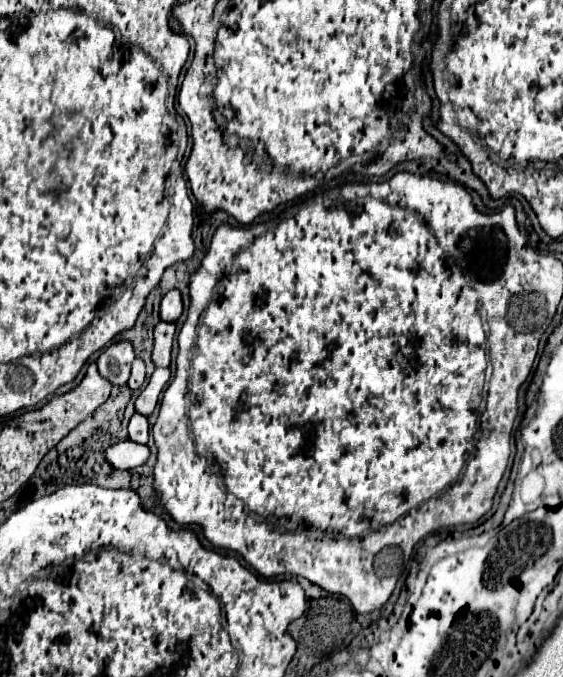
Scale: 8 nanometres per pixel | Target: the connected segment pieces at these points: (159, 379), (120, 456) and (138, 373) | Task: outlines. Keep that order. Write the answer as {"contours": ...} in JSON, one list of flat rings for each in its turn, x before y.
{"contours":[[[156,368,156,370,154,370,148,386,146,386,146,388,140,392,140,396,136,398,134,408,136,408,138,414,148,416,148,414,156,408,158,398,160,398,160,394,162,394,168,378,170,378,170,370,168,370,168,368]],[[124,440,124,442,116,442,110,448,106,448,104,458,110,466,114,466,116,470,130,470,136,468,140,464,144,464,150,456,148,446,136,444,132,440]],[[136,358,134,364,132,364,132,374,130,374,128,386,132,390,138,390,144,384,144,378,146,378,146,366,144,366,144,362,140,358]]]}

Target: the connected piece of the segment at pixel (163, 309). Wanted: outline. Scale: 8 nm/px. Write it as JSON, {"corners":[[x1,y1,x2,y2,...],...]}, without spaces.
{"corners":[[170,290,160,304,160,320,176,322,180,314,182,314,182,296,178,290]]}

